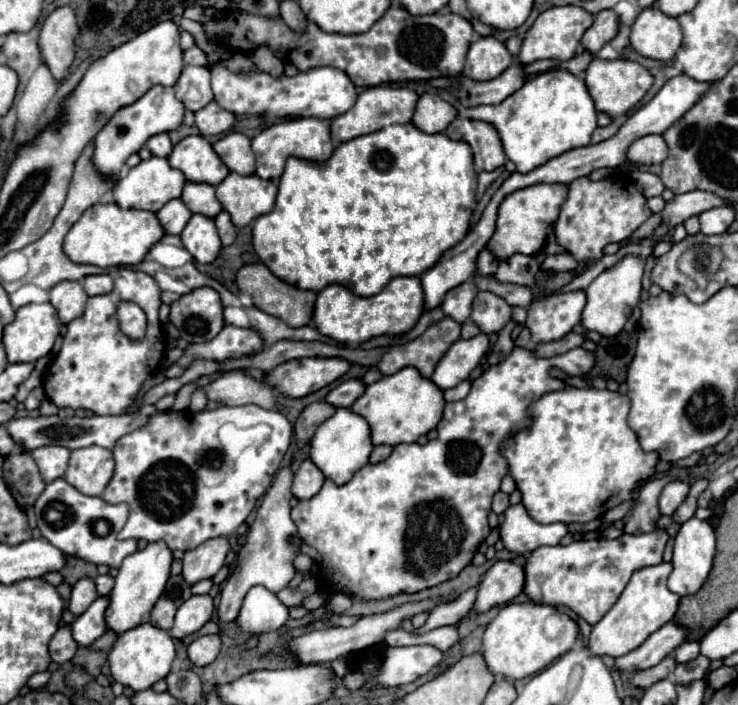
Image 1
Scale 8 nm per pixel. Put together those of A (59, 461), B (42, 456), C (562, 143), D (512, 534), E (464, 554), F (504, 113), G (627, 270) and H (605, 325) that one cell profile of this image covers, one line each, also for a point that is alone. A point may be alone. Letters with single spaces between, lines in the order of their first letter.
A B
C F
D
E
G H

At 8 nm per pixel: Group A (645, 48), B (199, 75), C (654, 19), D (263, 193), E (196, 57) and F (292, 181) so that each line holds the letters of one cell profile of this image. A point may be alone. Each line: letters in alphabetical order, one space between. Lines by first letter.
A C
B
D
E
F

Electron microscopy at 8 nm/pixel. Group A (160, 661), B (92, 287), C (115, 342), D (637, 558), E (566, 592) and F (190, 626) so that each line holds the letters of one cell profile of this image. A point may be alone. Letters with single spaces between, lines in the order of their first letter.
A
B
C
D E
F

